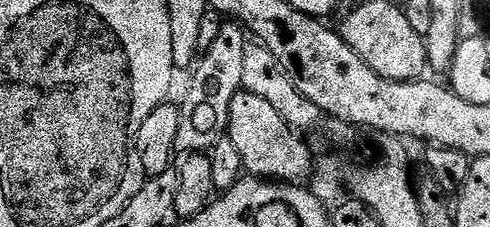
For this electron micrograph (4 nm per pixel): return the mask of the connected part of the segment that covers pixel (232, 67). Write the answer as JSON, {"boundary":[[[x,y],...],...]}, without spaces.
{"boundary":[[[227,20],[216,34],[212,47],[205,49],[200,60],[193,66],[194,78],[186,89],[186,98],[180,101],[182,114],[178,132],[179,150],[208,151],[227,132],[233,96],[242,89],[247,44],[247,30],[238,21]]]}

